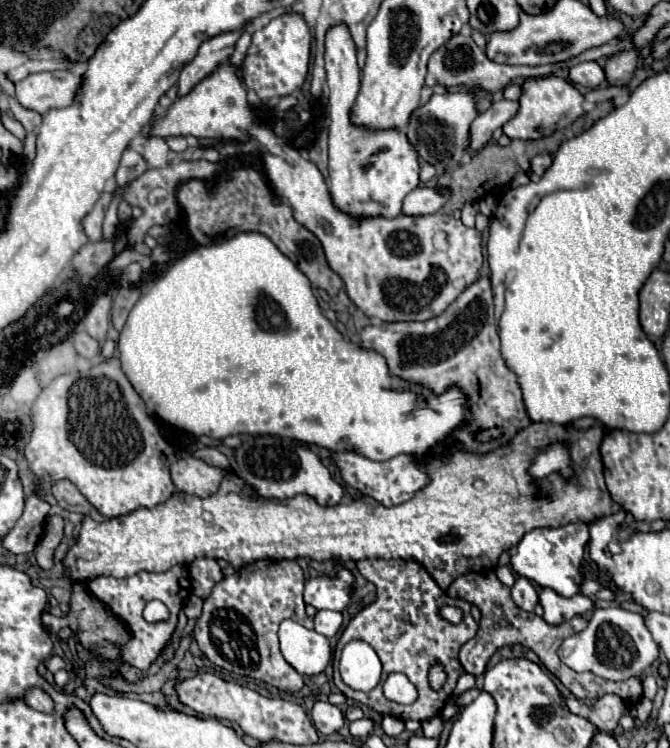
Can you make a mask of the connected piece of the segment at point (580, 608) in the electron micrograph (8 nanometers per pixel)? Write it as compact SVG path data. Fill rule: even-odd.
M542 589L540 603L544 607L544 615L542 615L544 621L552 625L560 625L572 619L574 615L588 613L590 609L594 609L594 601L590 597L574 595L572 599L564 599L562 595L556 595L556 591L552 589Z

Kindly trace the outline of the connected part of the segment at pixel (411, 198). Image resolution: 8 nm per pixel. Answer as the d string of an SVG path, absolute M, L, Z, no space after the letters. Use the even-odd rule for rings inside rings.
M416 187L412 193L404 197L402 203L402 213L410 217L422 217L422 215L432 215L442 209L446 203L448 195L434 189L434 187Z

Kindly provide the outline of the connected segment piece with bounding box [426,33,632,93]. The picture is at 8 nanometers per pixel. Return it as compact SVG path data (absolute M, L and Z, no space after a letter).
M454 35L452 39L448 39L448 43L444 43L444 47L438 47L434 53L432 53L432 59L428 61L428 75L426 75L426 85L434 85L434 83L440 83L440 85L446 85L446 87L456 87L456 85L466 85L466 87L480 87L488 93L494 93L494 91L500 91L504 89L512 79L518 79L518 77L524 77L524 79L530 79L530 77L546 77L546 75L552 75L556 73L558 69L564 69L564 67L572 67L572 65L578 65L578 63L584 63L584 61L598 61L600 57L610 57L618 51L624 51L624 49L630 49L632 43L626 41L626 39L614 39L602 47L596 47L596 49L588 49L584 53L580 53L576 59L570 59L570 61L560 61L556 65L542 65L542 67L512 67L512 65L500 65L500 63L494 63L486 57L486 53L472 41L472 37L464 37L464 35Z

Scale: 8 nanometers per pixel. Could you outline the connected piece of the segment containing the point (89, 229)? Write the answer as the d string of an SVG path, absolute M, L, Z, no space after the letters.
M104 191L102 197L98 199L96 207L92 209L92 213L84 219L84 229L86 229L86 235L90 241L100 241L102 239L102 221L104 221L104 215L106 215L106 209L112 201L112 193Z

